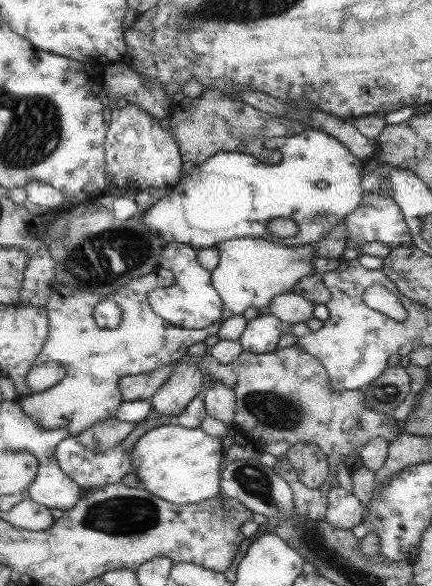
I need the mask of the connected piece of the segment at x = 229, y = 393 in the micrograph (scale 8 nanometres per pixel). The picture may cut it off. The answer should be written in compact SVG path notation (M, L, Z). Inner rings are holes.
M214 382L213 387L205 392L204 405L206 413L221 422L235 422L236 394L231 387L221 382Z

